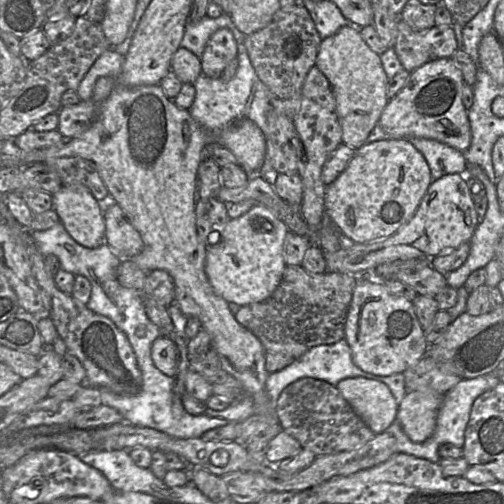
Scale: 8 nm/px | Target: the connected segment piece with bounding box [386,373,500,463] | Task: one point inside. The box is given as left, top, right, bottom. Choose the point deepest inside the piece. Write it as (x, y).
(453, 415)

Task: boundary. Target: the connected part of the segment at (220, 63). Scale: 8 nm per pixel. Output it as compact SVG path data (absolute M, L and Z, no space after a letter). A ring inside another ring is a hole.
M227 28L218 29L208 40L200 58L202 74L217 79L227 65L237 57L237 43Z

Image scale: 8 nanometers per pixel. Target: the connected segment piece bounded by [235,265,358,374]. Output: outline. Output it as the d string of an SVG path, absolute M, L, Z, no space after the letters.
M287 265L279 286L269 298L240 308L235 318L261 341L265 349L265 368L269 374L287 367L315 346L334 344L345 337L346 316L357 279L357 275L333 272L313 274L302 265Z

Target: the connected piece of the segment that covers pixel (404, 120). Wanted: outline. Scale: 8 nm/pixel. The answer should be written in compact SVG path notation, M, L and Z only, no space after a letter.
M451 58L430 61L410 73L405 86L388 101L379 124L391 139L427 138L465 152L471 144L471 128L462 102L463 86L462 72Z

